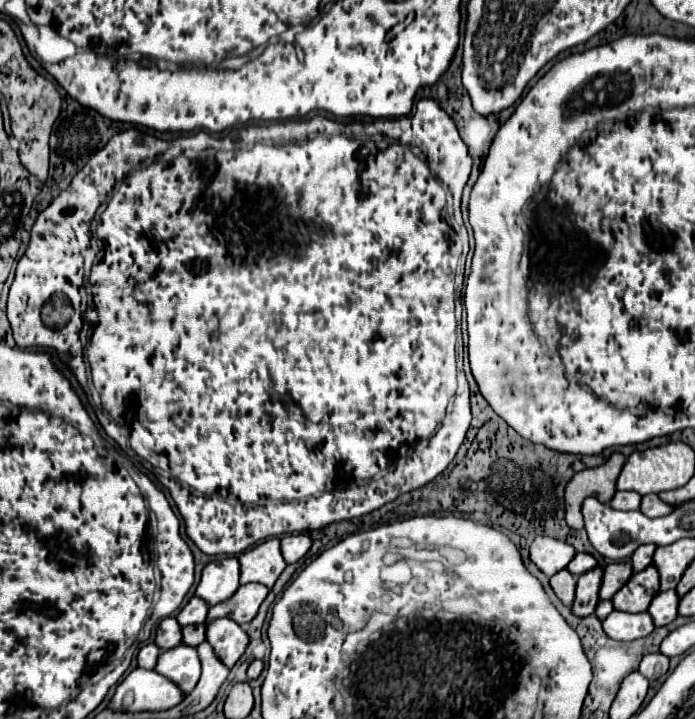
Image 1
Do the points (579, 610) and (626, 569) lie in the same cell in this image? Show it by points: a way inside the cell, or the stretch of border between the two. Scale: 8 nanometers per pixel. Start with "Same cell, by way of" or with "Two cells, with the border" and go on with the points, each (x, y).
Two cells, with the border (601, 601), (599, 597), (599, 591), (602, 583), (603, 564)

